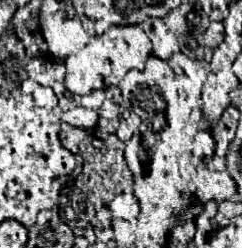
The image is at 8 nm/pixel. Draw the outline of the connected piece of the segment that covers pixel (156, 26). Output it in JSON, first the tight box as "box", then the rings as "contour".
{"box":[142,18,178,58],"contour":[[[146,18],[142,24],[142,30],[152,42],[152,54],[156,58],[168,58],[170,54],[178,52],[178,40],[176,36],[166,28],[164,20],[160,18]]]}

